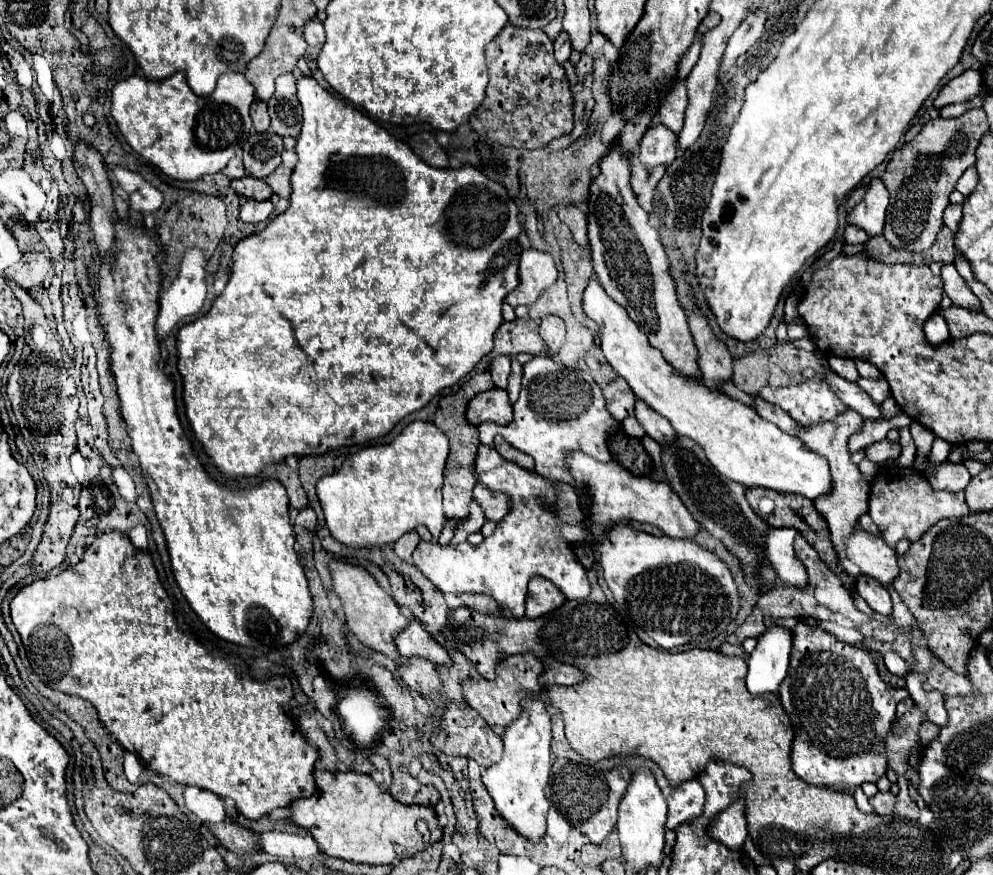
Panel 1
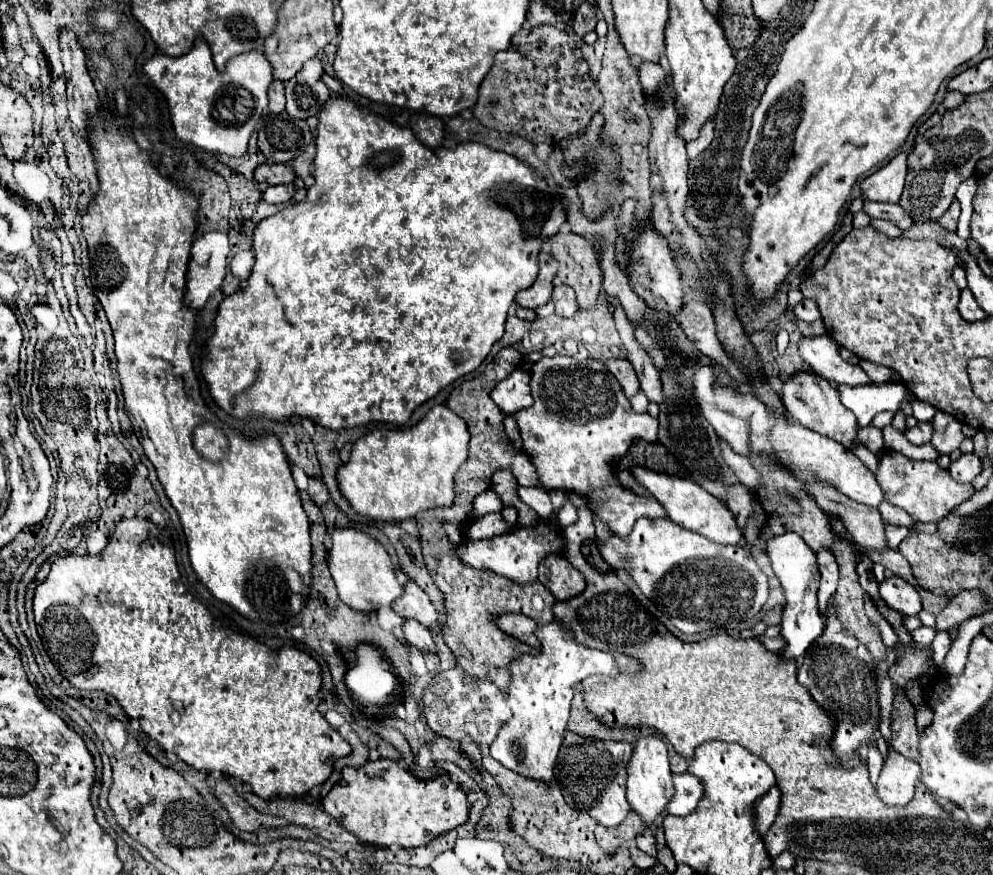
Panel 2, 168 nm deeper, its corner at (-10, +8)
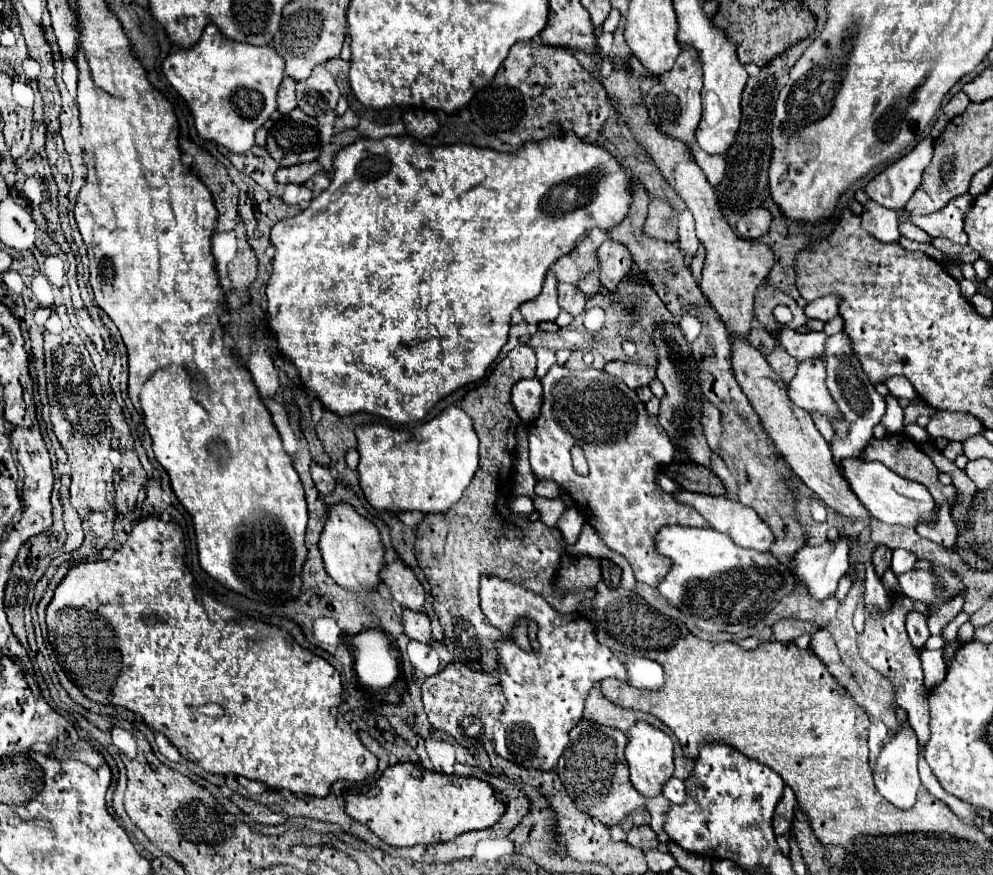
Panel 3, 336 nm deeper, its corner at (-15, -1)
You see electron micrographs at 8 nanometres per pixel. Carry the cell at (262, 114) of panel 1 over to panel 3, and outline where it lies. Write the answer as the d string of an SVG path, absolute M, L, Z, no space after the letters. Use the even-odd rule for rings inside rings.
M285 76L281 82L277 104L279 104L281 114L289 114L297 106L297 102L295 102L295 80L291 80L289 76Z

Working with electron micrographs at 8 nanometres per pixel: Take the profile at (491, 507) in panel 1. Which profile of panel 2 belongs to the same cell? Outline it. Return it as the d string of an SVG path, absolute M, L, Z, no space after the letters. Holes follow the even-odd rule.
M518 487L518 497L522 503L526 503L540 519L548 519L554 513L554 507L550 503L550 495L544 489L538 487Z

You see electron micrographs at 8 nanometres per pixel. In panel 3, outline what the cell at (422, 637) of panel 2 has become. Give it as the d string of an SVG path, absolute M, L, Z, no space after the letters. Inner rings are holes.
M403 608L403 628L409 638L415 640L431 640L431 626L425 612L411 612L409 608Z

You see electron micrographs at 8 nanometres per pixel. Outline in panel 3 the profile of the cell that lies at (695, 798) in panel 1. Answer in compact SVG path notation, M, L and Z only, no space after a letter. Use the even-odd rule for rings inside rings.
M671 778L671 780L667 780L667 784L663 786L663 792L661 792L669 802L673 802L673 804L683 804L683 800L685 800L685 784L683 784L683 780L679 780L679 778Z

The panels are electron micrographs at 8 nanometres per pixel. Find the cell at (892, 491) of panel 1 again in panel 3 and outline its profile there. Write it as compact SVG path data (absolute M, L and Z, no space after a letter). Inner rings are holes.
M887 434L883 440L875 440L871 438L867 448L865 448L865 460L877 460L881 464L885 464L887 468L891 468L893 472L897 472L899 476L907 478L907 480L913 480L913 482L919 482L923 486L927 486L927 490L931 492L931 496L935 496L935 504L937 508L941 504L949 504L949 506L955 506L955 486L943 486L937 476L939 476L939 470L935 468L935 464L931 462L931 458L917 446L917 442L913 442L907 434Z

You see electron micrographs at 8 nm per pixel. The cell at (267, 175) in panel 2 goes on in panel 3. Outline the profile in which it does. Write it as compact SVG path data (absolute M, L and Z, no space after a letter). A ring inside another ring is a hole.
M307 162L307 164L295 164L289 168L279 168L275 172L275 180L279 180L279 184L305 184L307 180L311 180L315 174L327 174L323 170L323 166L319 162Z

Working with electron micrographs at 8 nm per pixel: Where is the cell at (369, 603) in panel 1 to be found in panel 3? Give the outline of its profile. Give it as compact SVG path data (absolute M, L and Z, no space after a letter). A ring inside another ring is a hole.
M337 502L327 506L327 520L319 538L319 550L325 562L327 574L343 588L375 588L379 584L379 570L385 566L385 550L377 526L357 514L349 502Z

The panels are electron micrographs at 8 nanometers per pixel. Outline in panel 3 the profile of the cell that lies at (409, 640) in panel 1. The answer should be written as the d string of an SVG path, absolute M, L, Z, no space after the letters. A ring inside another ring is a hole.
M401 558L387 562L379 574L381 574L379 576L381 582L387 584L395 602L399 602L403 608L411 608L419 612L423 610L425 590L417 580L415 572Z

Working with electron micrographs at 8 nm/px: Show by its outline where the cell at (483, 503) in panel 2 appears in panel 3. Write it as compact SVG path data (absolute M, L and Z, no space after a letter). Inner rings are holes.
M515 496L515 498L509 502L509 508L511 508L511 512L515 512L515 514L525 514L525 516L535 510L533 500L531 500L529 496Z

